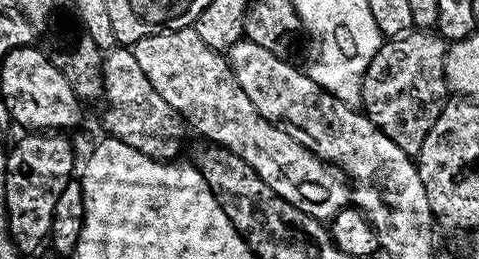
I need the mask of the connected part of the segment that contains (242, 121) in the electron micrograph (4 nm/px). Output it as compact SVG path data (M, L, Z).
M184 27L178 31L164 31L143 37L132 44L131 50L135 61L139 61L139 69L147 73L147 81L155 85L155 93L159 93L159 97L163 97L163 101L167 101L167 105L171 105L171 109L175 109L192 130L194 127L201 134L198 136L202 140L218 143L235 153L235 157L243 157L243 161L247 161L247 165L251 165L251 169L255 169L255 173L259 173L259 177L263 177L263 181L267 181L267 185L271 185L271 189L275 189L283 201L291 201L295 209L322 221L331 221L343 208L350 206L351 184L345 174L332 163L323 162L315 153L299 145L295 137L287 137L283 129L264 119L255 105L251 105L247 93L243 93L239 81L235 81L235 73L229 67L228 58L214 47L207 46L196 29Z

